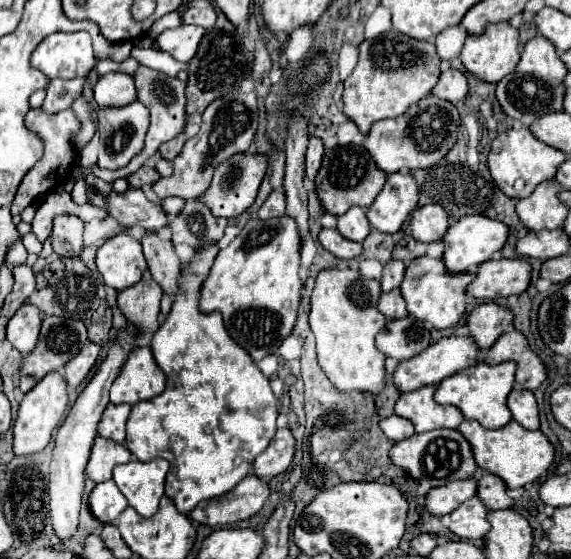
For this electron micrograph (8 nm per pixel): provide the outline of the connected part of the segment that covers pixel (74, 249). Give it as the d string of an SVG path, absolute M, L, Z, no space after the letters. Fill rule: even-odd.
M56 216L52 222L50 242L58 256L62 258L74 258L82 250L82 234L84 234L84 222L78 216Z

